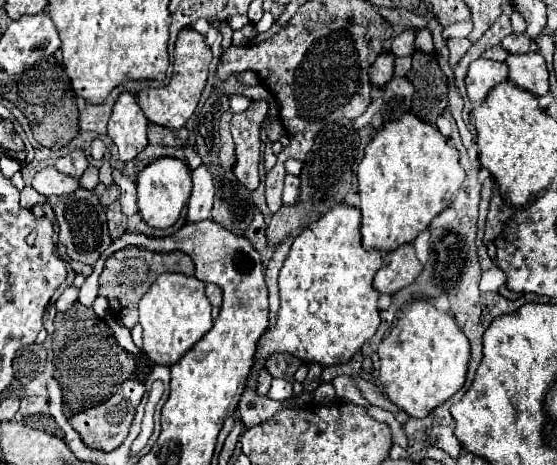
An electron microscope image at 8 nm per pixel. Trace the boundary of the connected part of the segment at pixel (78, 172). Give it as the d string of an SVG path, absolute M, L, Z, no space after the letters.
M75 149L75 151L71 151L69 155L65 155L65 157L57 159L55 169L57 169L57 171L61 171L61 173L65 173L65 175L69 175L69 177L81 179L83 171L87 169L87 165L89 165L89 163L87 163L87 159L85 159L83 151L81 151L81 149Z

